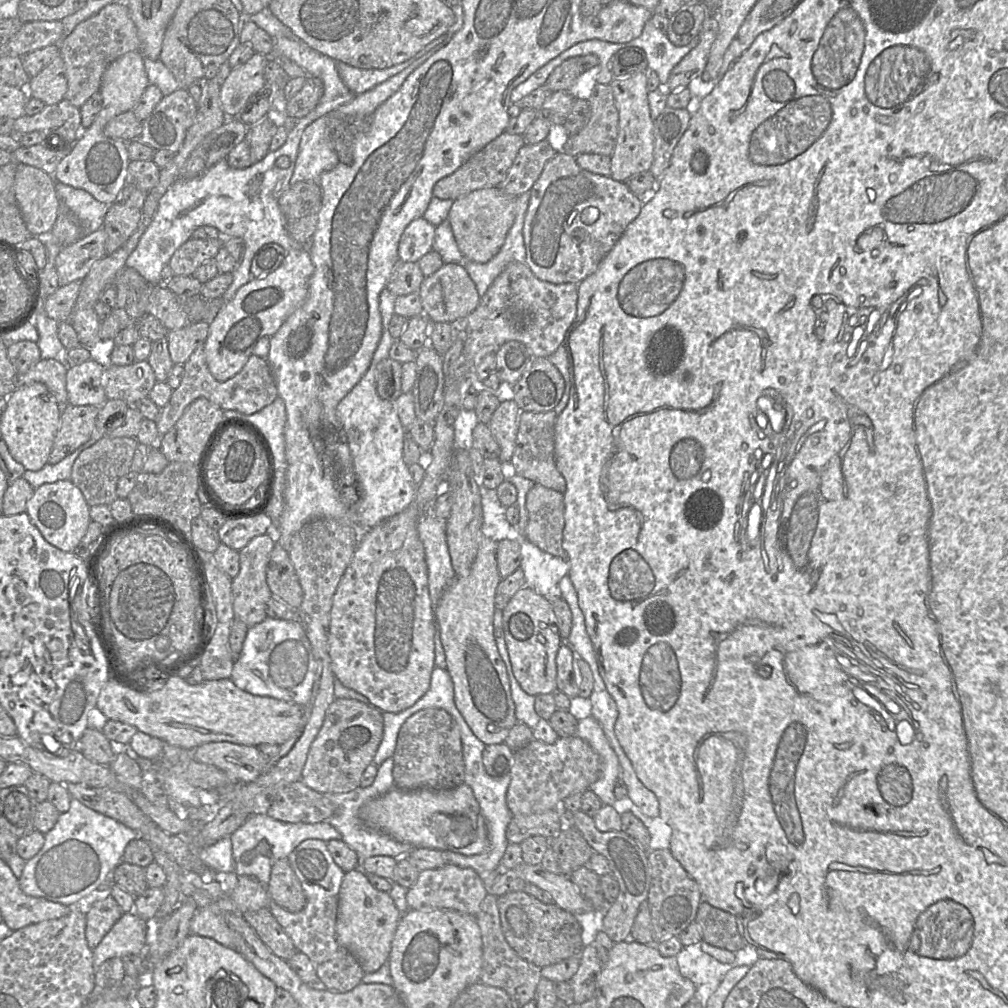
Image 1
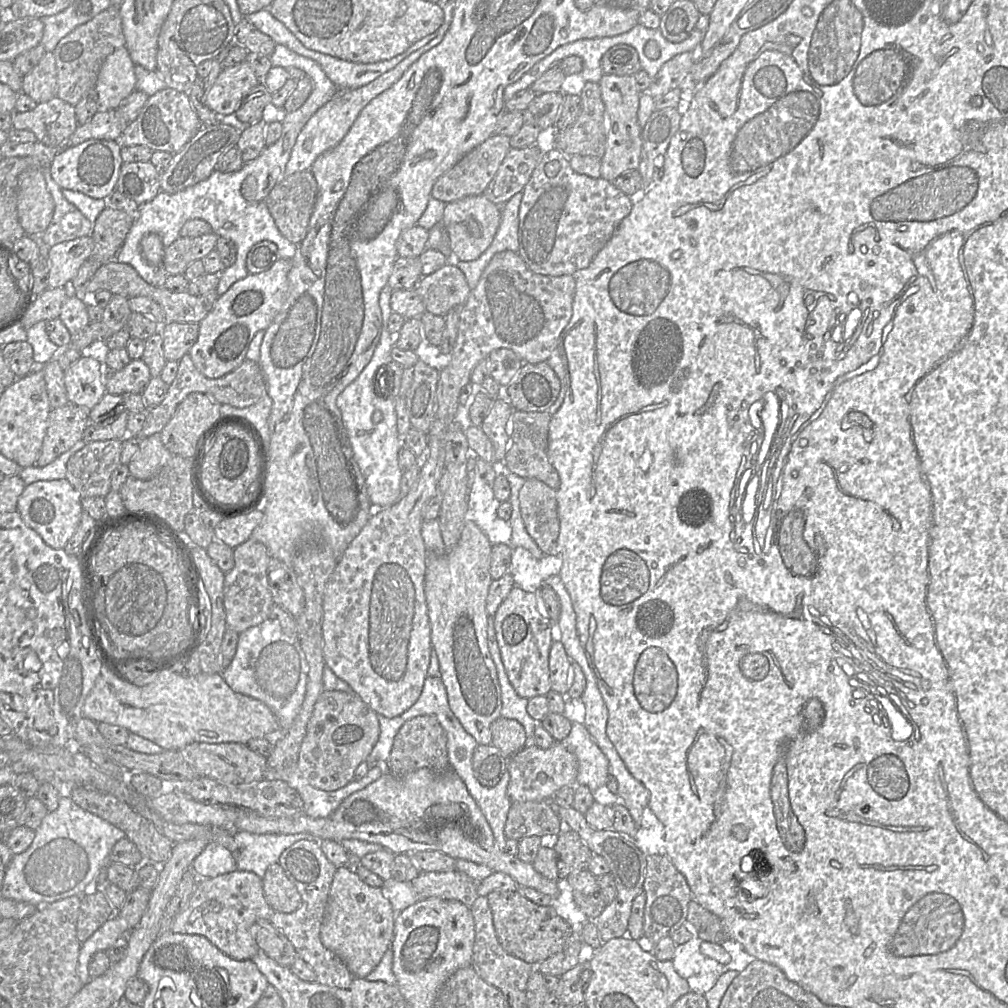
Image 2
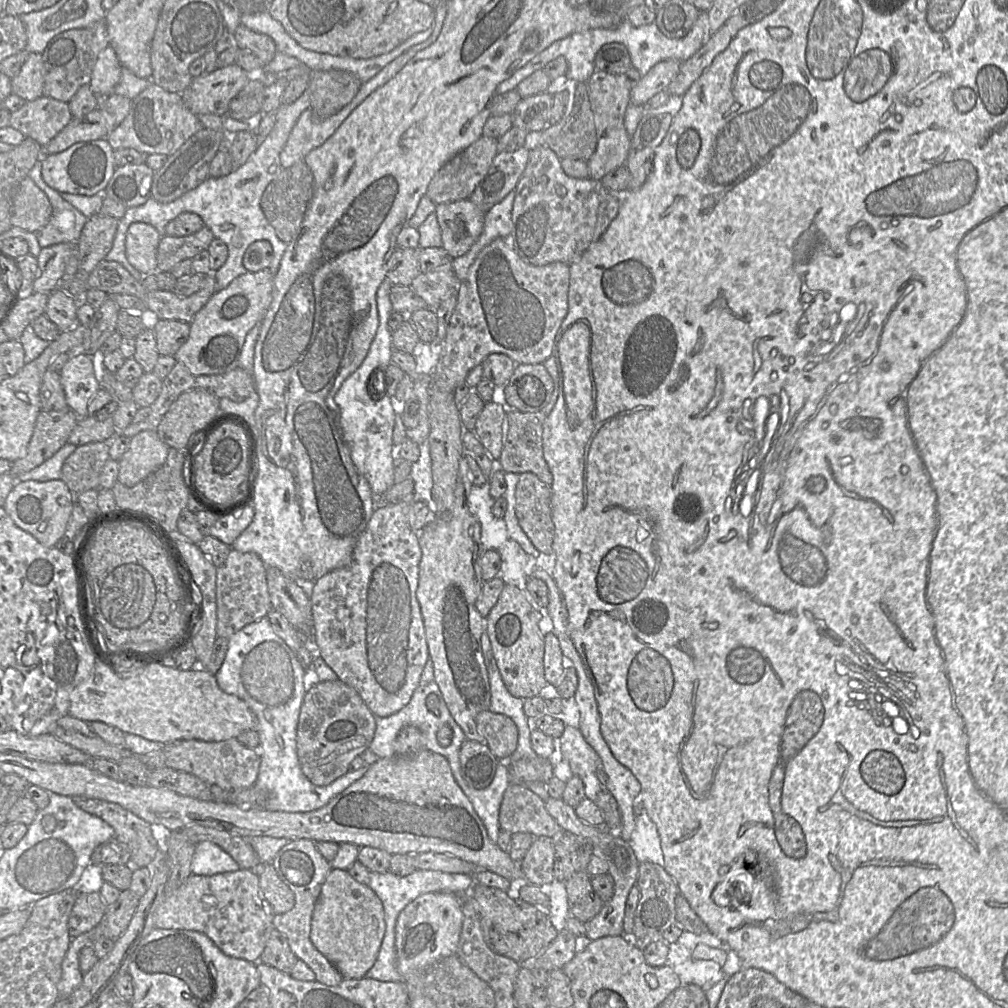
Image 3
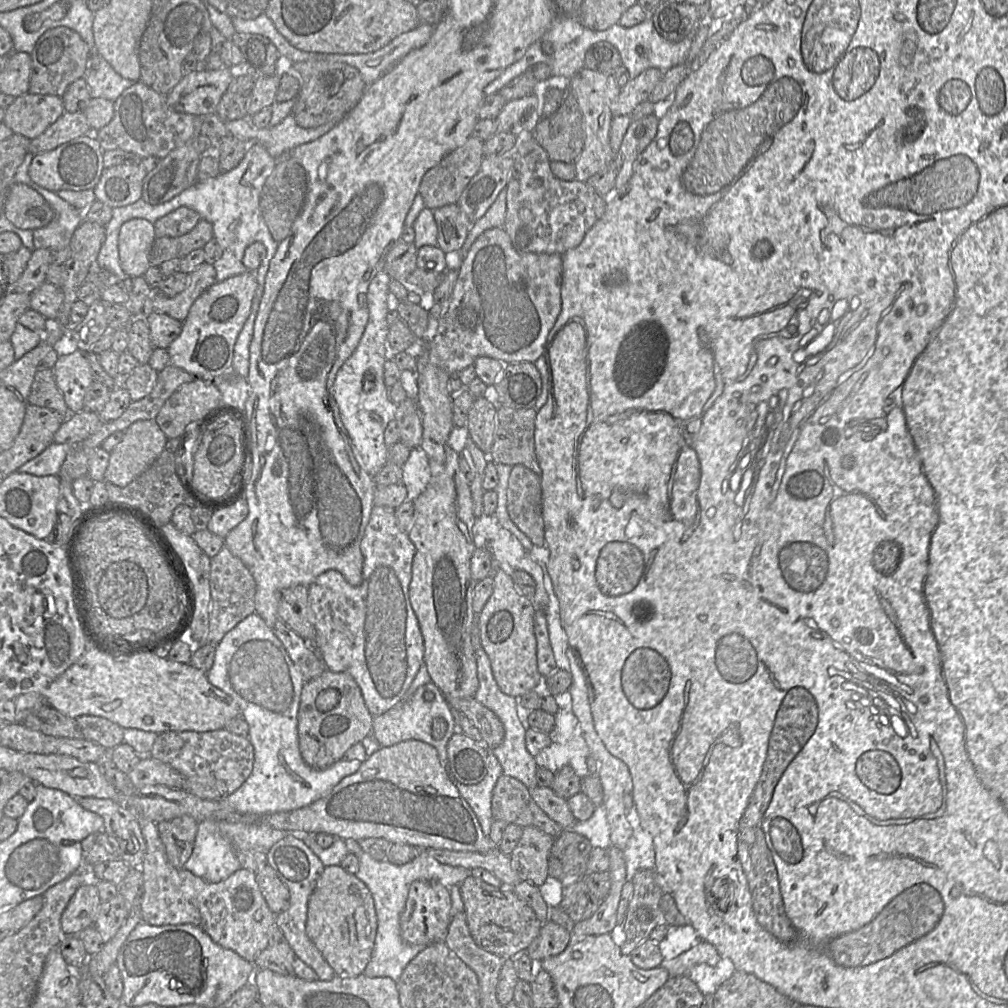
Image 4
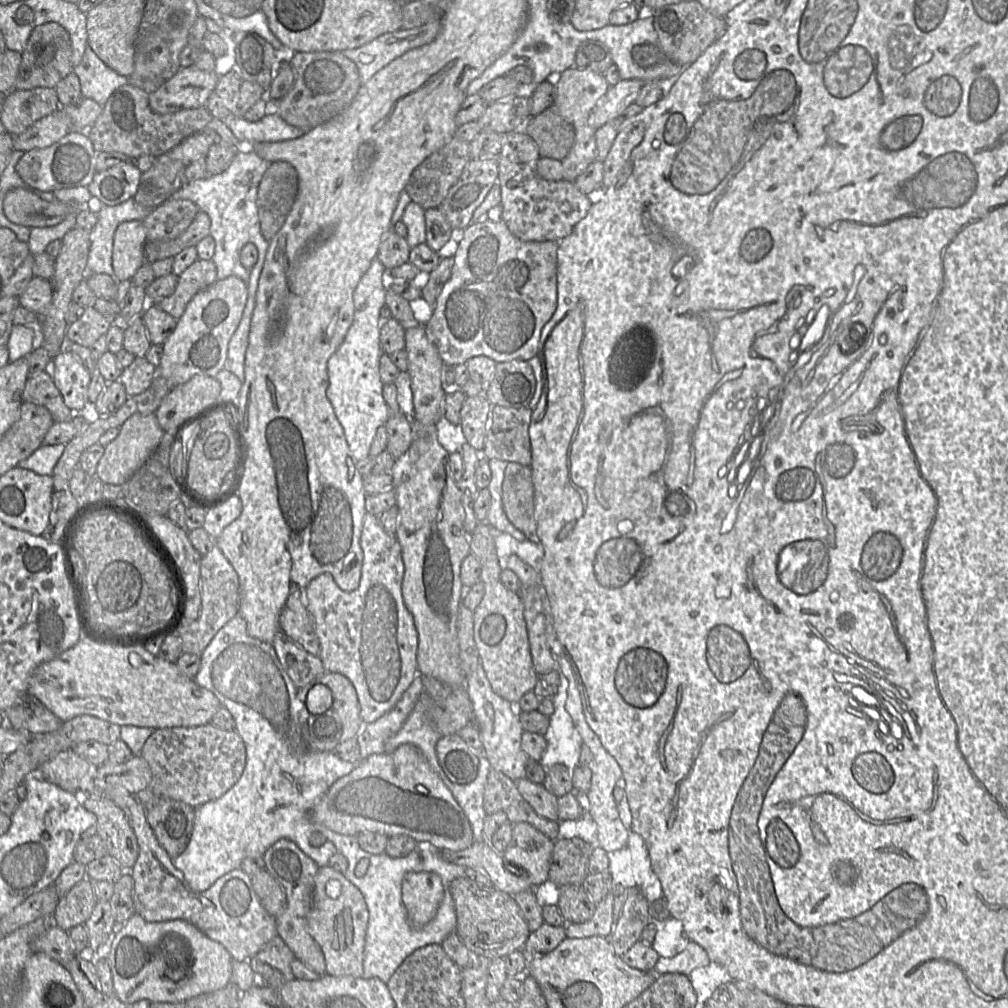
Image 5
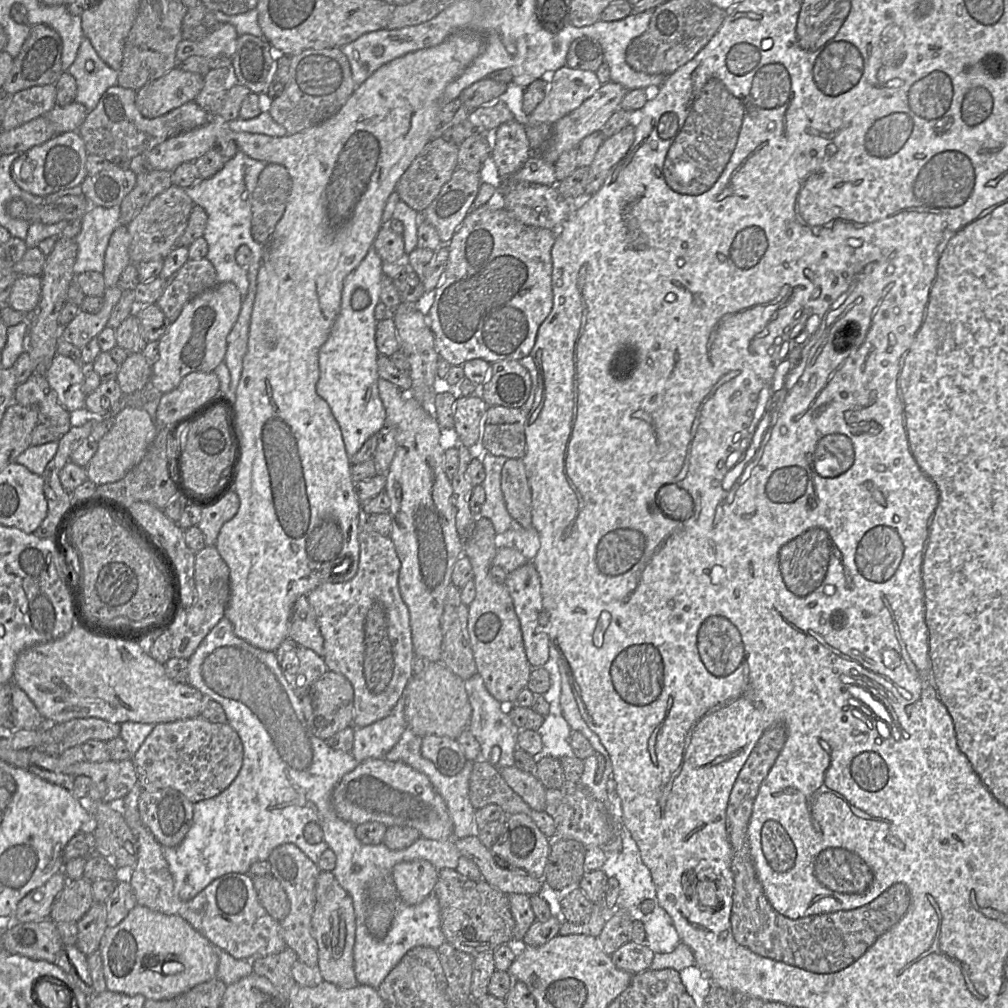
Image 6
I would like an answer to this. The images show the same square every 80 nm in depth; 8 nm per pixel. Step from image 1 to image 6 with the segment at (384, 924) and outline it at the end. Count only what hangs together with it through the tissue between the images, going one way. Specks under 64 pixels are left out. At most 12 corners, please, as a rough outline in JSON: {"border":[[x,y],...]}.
{"border":[[321,871],[311,933],[323,981],[359,985],[349,893]]}

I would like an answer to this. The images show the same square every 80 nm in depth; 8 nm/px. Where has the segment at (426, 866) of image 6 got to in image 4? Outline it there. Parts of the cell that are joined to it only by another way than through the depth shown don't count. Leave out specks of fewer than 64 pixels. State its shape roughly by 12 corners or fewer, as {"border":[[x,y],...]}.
{"border":[[416,880],[400,917],[411,945],[443,941],[452,920],[449,888]]}

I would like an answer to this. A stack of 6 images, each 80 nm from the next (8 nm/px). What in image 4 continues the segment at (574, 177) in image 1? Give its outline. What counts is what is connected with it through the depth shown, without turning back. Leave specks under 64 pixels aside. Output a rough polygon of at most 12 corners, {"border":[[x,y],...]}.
{"border":[[514,146],[504,229],[524,253],[577,247],[606,198]]}

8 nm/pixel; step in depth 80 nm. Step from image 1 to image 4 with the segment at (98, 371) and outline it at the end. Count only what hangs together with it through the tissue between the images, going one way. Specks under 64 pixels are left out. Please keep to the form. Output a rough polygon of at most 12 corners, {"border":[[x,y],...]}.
{"border":[[82,351],[60,355],[53,373],[71,414],[95,382]]}

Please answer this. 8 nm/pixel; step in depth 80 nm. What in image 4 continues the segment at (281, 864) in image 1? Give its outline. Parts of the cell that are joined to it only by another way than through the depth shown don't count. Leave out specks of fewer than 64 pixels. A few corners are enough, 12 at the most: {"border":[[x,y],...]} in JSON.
{"border":[[270,865],[256,881],[272,913],[288,908],[290,892]]}

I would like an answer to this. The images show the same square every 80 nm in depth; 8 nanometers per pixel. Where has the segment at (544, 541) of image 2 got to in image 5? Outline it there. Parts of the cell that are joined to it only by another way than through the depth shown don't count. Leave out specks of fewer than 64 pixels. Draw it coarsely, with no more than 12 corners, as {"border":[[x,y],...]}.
{"border":[[509,462],[502,502],[509,521],[539,543],[529,466]]}

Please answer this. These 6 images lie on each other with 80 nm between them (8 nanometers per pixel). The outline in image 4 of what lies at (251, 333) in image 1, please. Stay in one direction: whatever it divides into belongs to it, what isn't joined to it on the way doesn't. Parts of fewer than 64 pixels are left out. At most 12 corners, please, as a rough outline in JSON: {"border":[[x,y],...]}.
{"border":[[255,270],[215,283],[167,348],[207,381],[233,374]]}

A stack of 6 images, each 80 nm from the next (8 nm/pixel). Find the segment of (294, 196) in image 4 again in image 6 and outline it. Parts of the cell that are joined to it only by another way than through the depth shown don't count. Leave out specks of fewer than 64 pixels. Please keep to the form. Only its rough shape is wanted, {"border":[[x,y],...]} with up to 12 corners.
{"border":[[276,163],[252,194],[251,234],[270,242],[292,182]]}

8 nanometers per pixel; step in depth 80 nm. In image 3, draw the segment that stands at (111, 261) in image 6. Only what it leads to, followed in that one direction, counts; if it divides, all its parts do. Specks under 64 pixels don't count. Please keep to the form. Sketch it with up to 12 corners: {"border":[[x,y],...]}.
{"border":[[132,223],[126,233],[128,262],[139,272],[158,272],[160,234]]}

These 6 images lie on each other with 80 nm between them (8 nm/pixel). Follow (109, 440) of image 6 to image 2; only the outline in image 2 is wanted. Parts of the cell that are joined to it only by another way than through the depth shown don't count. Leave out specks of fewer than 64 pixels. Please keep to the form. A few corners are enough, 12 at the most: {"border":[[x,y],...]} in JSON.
{"border":[[159,434],[143,438],[128,464],[130,476],[149,480],[171,460]]}

